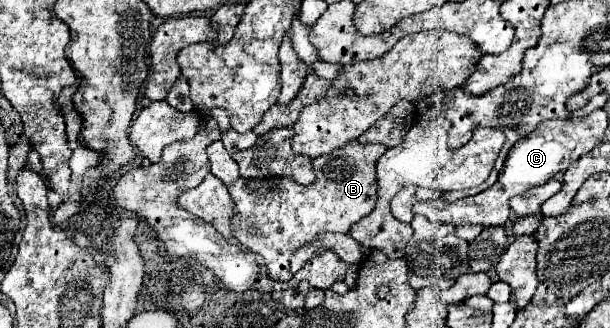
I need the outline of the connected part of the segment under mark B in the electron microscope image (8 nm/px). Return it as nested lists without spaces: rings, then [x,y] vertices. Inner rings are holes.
[[[357,141],[347,143],[345,147],[339,147],[337,151],[331,151],[329,155],[321,155],[313,159],[313,169],[315,169],[315,183],[313,185],[297,185],[293,179],[287,177],[273,177],[273,179],[237,179],[235,183],[229,185],[229,195],[235,201],[237,215],[233,217],[233,227],[235,227],[235,237],[253,253],[259,253],[265,263],[271,279],[277,281],[287,281],[291,279],[289,271],[289,259],[295,253],[295,249],[315,243],[319,235],[323,233],[349,233],[351,225],[369,215],[375,209],[375,199],[377,199],[377,173],[375,173],[375,163],[377,159],[385,153],[383,145],[361,145]],[[255,225],[259,229],[257,235],[249,233],[249,227]]]

